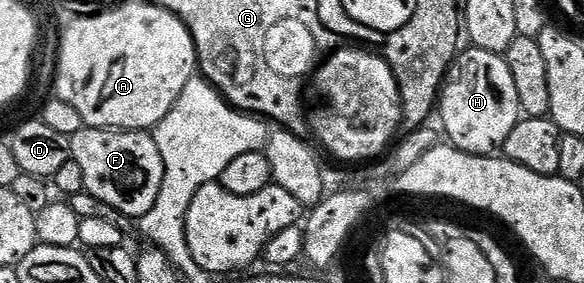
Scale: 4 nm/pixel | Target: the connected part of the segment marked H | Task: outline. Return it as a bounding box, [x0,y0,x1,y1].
[437,47,521,156]

